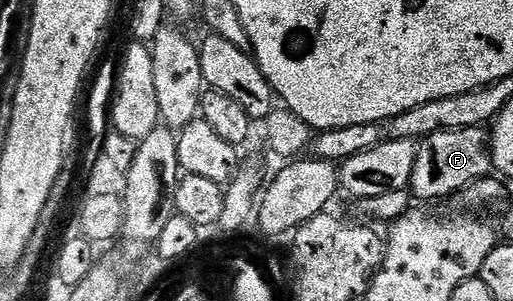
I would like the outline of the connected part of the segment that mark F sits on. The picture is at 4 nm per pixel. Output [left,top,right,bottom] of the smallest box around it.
[409,126,493,199]

